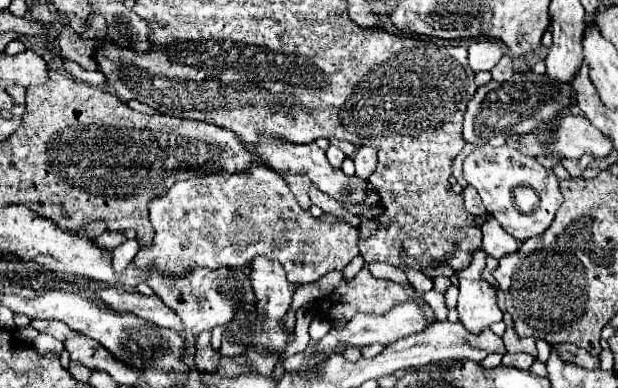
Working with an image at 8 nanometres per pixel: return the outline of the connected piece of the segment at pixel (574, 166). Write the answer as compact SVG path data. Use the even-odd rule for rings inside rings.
M588 155L588 157L580 157L580 159L576 159L576 161L574 161L574 159L564 159L562 165L568 169L570 177L578 177L578 175L580 175L580 169L582 169L584 165L588 165L592 159L594 159L594 157L590 157L590 155Z

